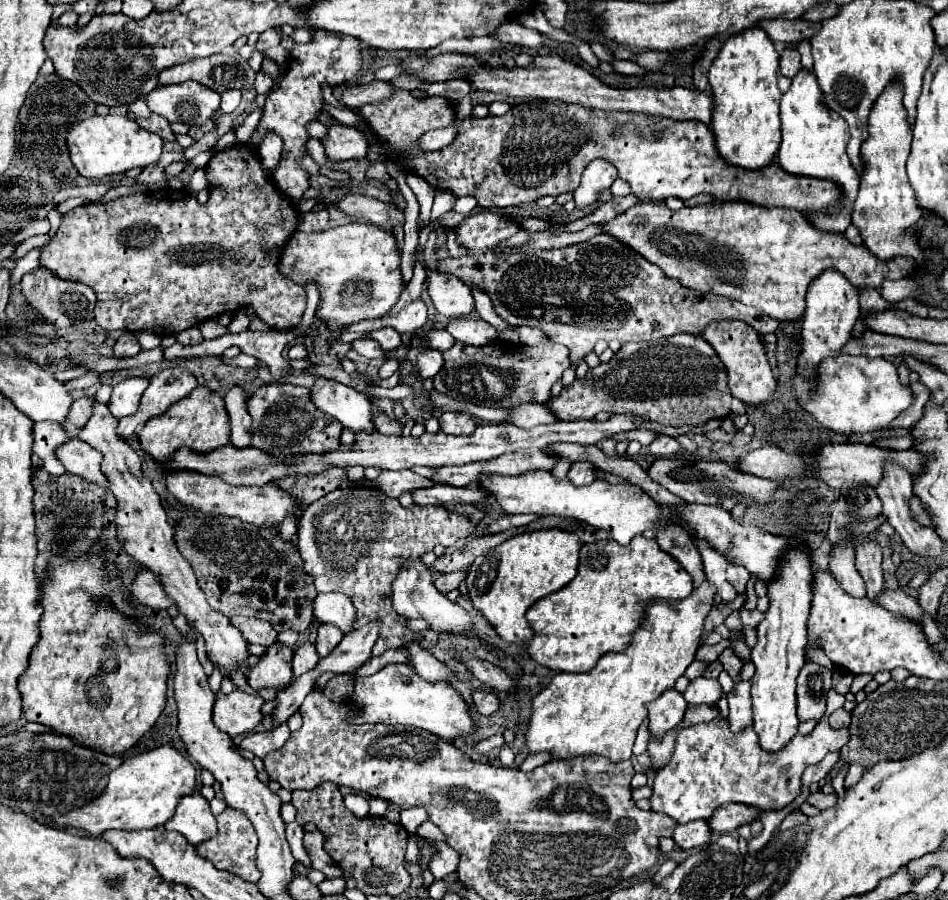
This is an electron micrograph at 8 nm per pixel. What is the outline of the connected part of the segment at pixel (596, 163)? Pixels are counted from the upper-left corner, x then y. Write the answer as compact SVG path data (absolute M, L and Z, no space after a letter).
M594 159L582 173L582 183L574 191L574 203L578 209L586 209L598 203L600 191L608 189L616 181L616 169L606 159Z

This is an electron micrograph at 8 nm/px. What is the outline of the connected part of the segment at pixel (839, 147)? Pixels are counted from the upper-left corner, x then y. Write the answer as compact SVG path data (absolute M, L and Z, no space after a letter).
M802 69L792 79L790 89L782 95L780 101L780 119L782 119L782 145L776 163L786 173L800 177L828 179L842 189L842 197L836 205L820 211L808 211L804 213L804 217L810 221L810 225L814 225L814 229L822 233L844 233L850 225L850 213L858 195L860 177L858 173L854 173L854 167L850 165L850 159L846 155L846 141L850 139L850 133L846 133L846 123L842 121L842 117L836 117L834 111L826 109L814 73Z

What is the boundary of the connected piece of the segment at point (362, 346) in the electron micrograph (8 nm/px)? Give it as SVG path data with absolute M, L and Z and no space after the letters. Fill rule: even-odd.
M370 337L354 341L354 343L352 343L352 349L354 349L358 355L364 355L364 357L368 357L368 359L378 359L378 357L384 357L382 347L380 347L374 339L370 339Z

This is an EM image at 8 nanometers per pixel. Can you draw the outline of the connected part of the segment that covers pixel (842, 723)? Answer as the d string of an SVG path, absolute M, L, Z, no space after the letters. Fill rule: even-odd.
M836 709L830 717L828 717L828 723L832 729L842 729L842 727L848 727L850 725L850 713L844 711L844 709Z

